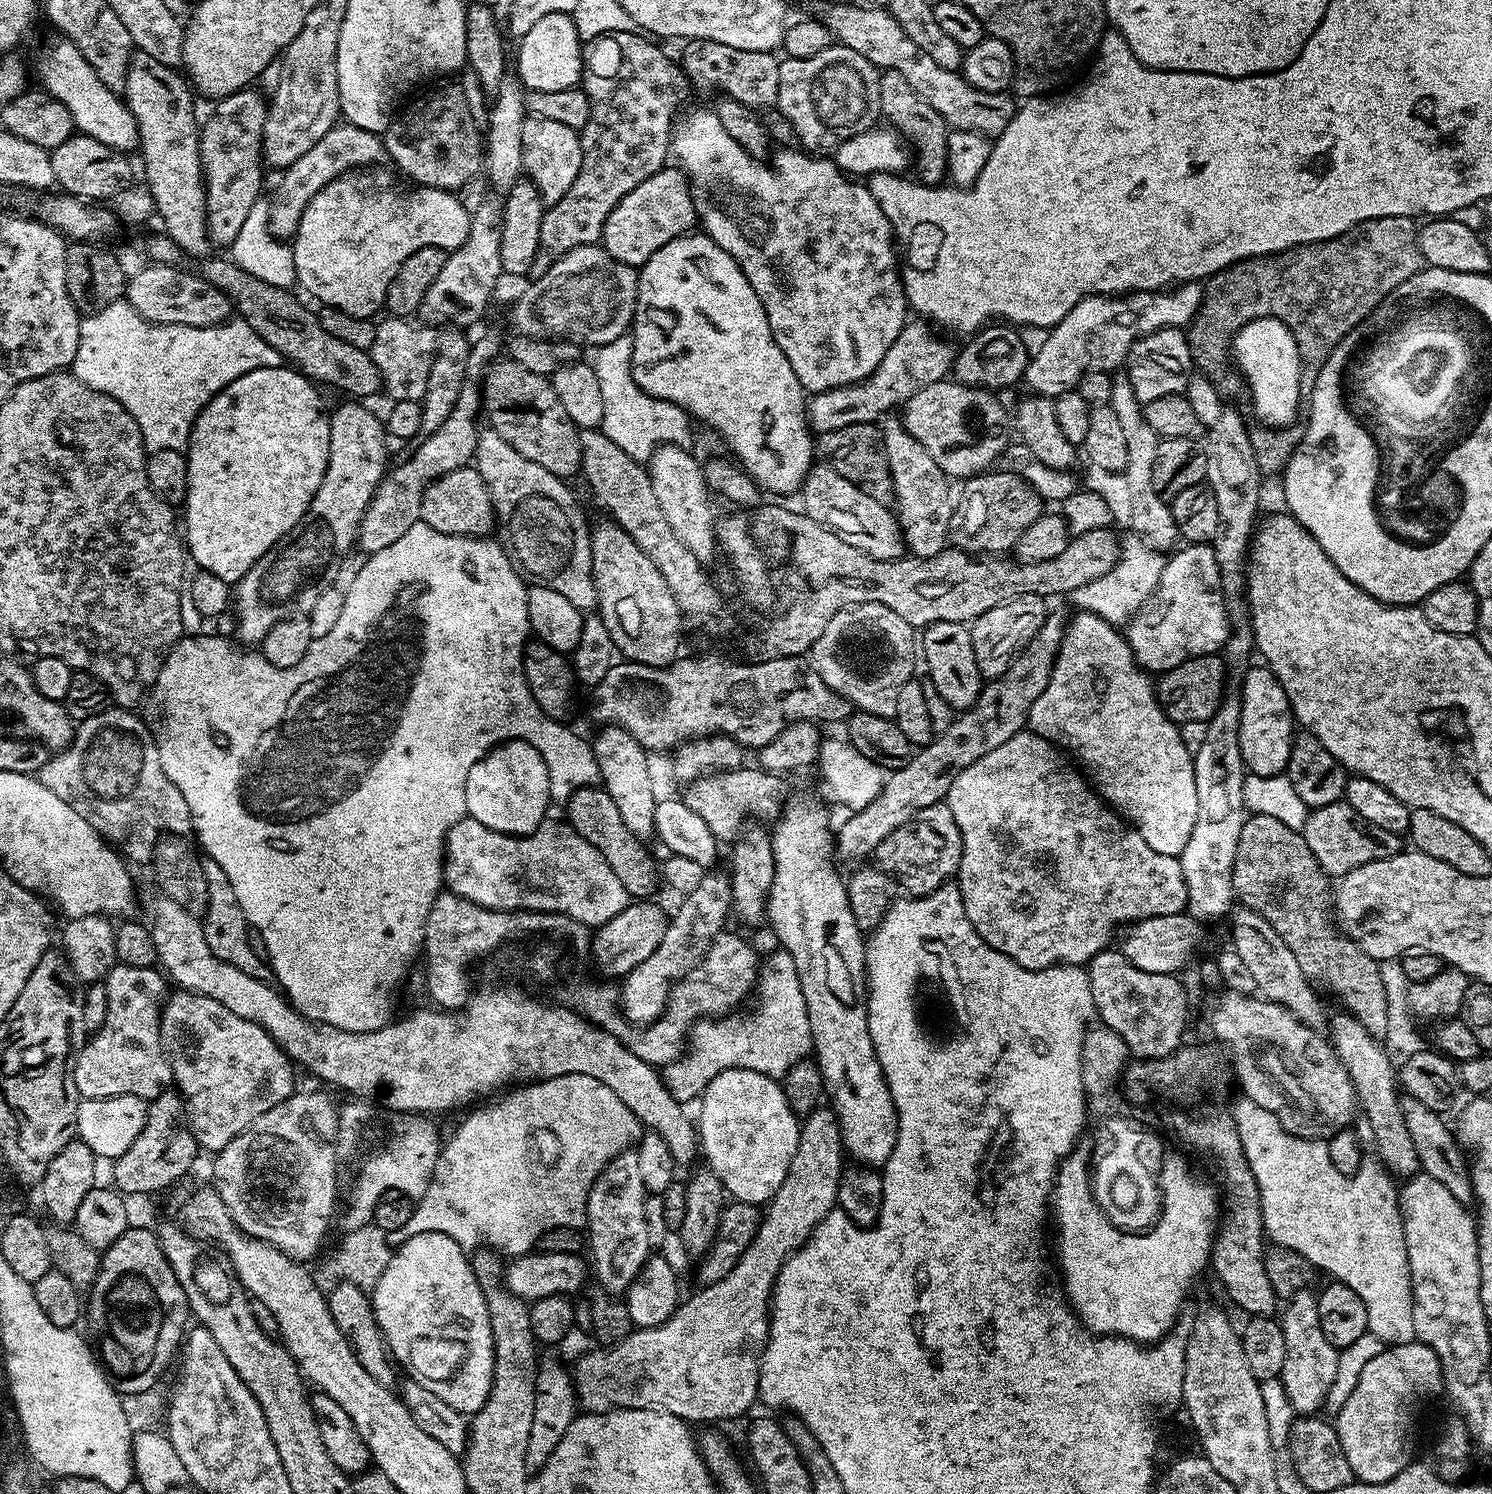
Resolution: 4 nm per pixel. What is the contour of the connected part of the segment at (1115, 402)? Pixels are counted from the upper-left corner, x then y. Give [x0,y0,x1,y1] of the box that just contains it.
[1111,375,1178,553]

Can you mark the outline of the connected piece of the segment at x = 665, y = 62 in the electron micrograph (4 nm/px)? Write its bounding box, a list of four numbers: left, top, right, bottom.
[530,30,694,280]

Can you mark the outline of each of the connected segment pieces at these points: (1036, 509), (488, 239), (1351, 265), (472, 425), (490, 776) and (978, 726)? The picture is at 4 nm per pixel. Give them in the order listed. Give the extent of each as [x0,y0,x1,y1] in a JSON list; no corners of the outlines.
[[948,470,1045,554],[418,75,526,330],[1187,216,1425,398],[358,382,482,554],[466,740,553,836],[834,610,1068,862]]

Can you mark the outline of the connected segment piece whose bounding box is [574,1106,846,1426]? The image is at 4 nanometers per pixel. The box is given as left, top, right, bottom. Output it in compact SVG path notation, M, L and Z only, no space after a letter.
M828 1106L815 1108L803 1117L798 1150L794 1150L794 1162L790 1162L786 1182L778 1186L774 1198L768 1201L758 1234L736 1261L734 1270L730 1270L722 1282L696 1290L660 1326L636 1328L626 1338L605 1347L608 1348L605 1352L582 1357L574 1367L579 1407L588 1414L611 1412L613 1408L649 1408L674 1414L692 1426L703 1420L708 1423L705 1425L712 1426L715 1420L732 1420L750 1411L759 1397L760 1357L770 1335L770 1301L776 1276L789 1256L811 1238L812 1231L837 1207L840 1175L845 1167L846 1153L836 1113Z

